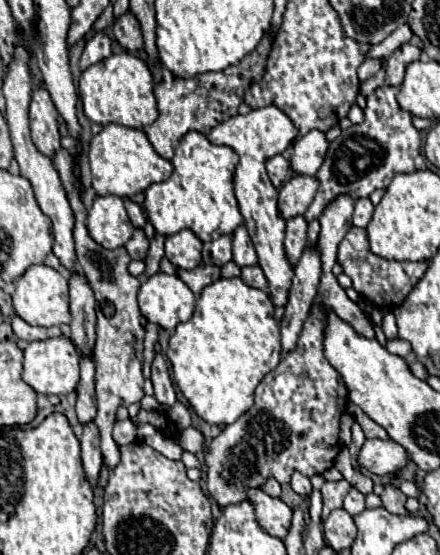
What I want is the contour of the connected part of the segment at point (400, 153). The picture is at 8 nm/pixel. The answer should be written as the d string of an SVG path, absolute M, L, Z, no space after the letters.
M378 87L366 99L368 105L364 109L364 121L360 125L352 125L350 129L342 131L342 135L336 141L330 143L326 159L324 159L322 167L316 173L316 181L320 183L318 185L318 193L316 193L312 205L308 207L308 211L304 213L304 219L308 223L314 221L314 219L318 219L324 213L324 209L334 199L338 199L340 195L348 195L354 201L356 199L364 199L364 197L368 197L376 189L386 189L396 175L400 175L400 173L414 173L416 171L414 169L414 159L420 153L420 133L412 125L412 115L400 109L400 105L396 101L396 95L398 95L398 87Z

